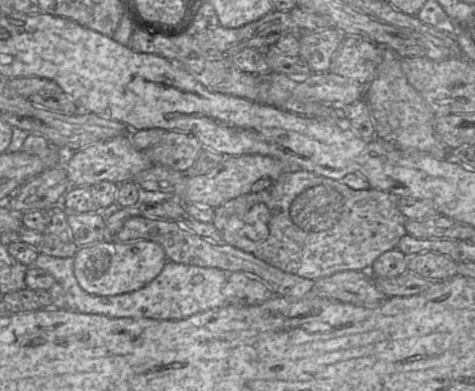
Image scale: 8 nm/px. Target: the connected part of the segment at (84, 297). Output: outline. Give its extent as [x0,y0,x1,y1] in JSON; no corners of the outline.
[33,254,228,320]

